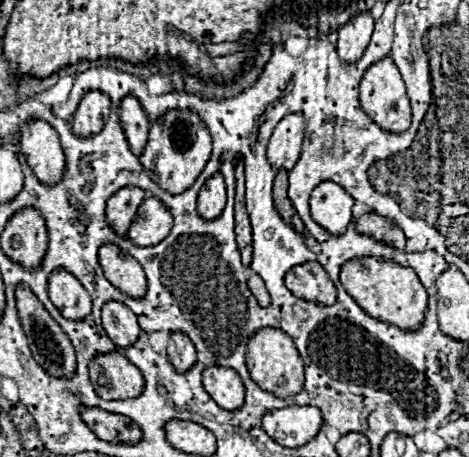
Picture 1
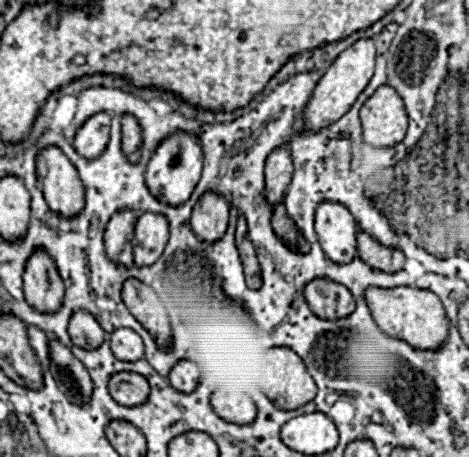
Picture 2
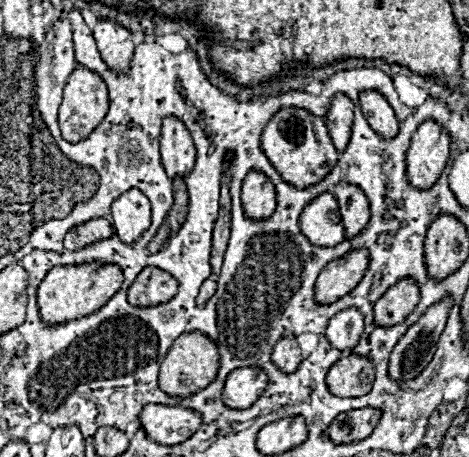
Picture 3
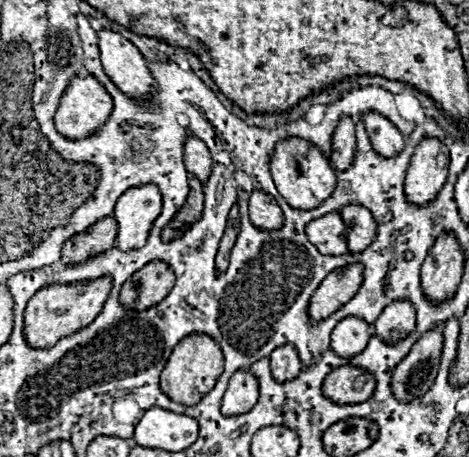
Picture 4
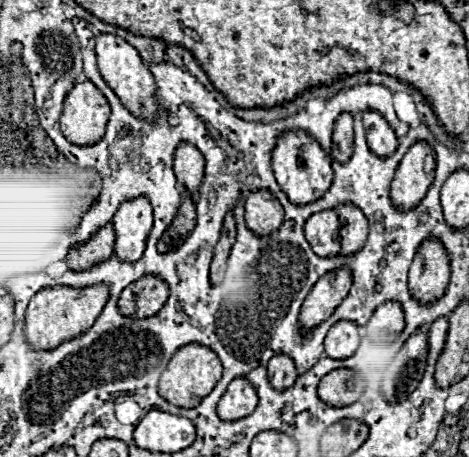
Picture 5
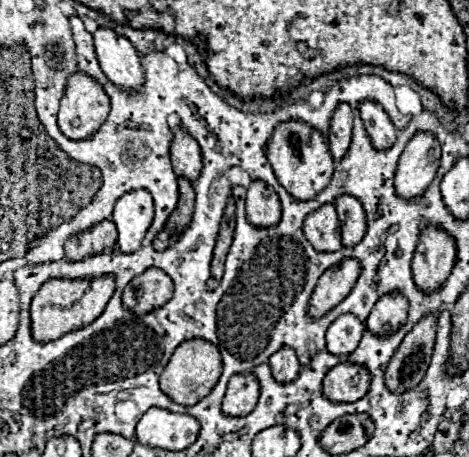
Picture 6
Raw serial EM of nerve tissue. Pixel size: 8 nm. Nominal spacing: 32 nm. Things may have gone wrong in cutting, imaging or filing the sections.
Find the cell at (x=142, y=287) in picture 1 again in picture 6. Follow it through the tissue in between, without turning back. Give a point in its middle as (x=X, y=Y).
(x=337, y=282)

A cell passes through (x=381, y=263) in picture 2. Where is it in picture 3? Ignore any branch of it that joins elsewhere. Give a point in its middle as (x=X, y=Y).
(x=97, y=228)

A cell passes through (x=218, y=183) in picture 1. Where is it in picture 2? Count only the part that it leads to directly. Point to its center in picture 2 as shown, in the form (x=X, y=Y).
(x=209, y=216)

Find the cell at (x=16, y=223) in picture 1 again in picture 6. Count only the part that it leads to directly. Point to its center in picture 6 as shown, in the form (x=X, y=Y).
(x=433, y=262)

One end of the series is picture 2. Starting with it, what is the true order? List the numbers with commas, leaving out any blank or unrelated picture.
2, 5, 4, 6, 3, 1

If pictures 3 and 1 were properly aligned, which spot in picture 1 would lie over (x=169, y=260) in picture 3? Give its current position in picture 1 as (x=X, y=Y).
(x=294, y=255)

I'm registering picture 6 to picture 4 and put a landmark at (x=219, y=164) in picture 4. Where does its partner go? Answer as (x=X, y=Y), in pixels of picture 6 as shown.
(x=211, y=163)

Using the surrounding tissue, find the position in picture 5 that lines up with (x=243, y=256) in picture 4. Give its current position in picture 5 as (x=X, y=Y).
(x=239, y=262)

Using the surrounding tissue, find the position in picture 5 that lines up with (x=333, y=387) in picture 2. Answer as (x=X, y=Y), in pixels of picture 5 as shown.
(x=138, y=388)

